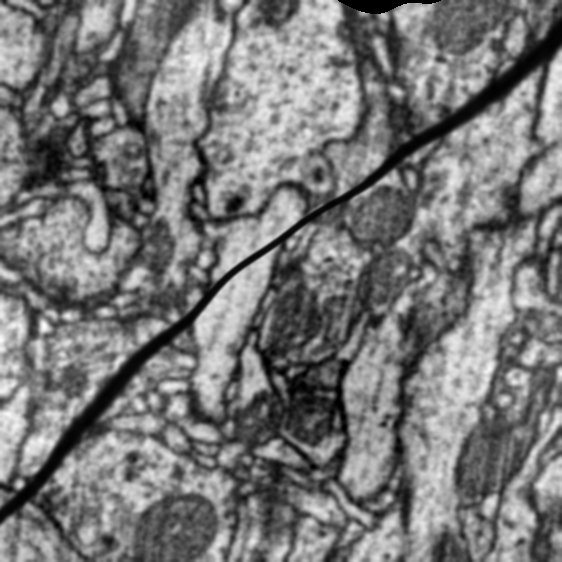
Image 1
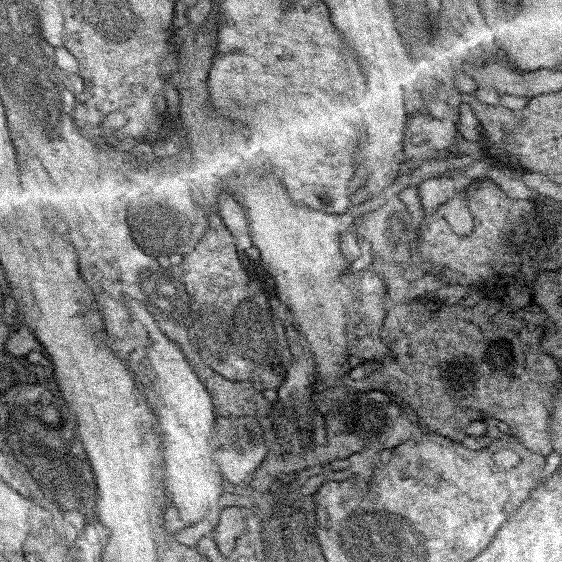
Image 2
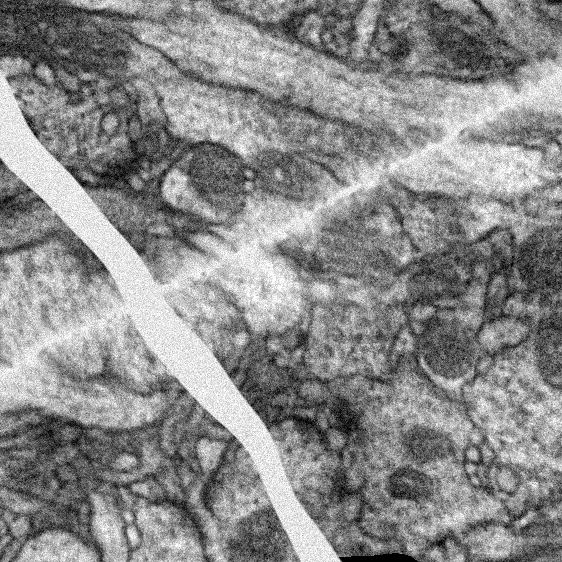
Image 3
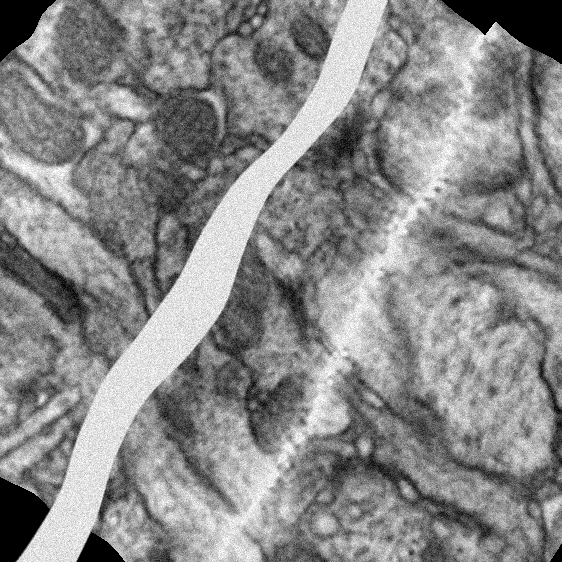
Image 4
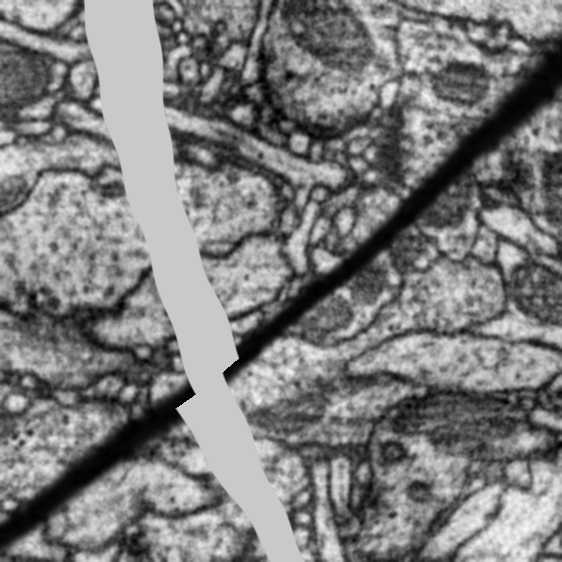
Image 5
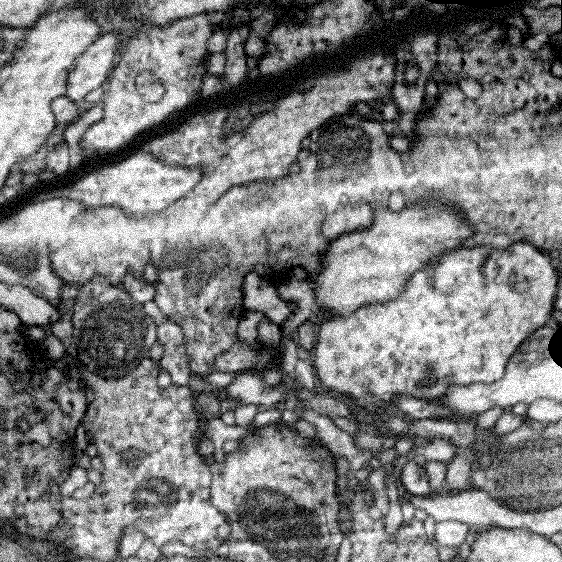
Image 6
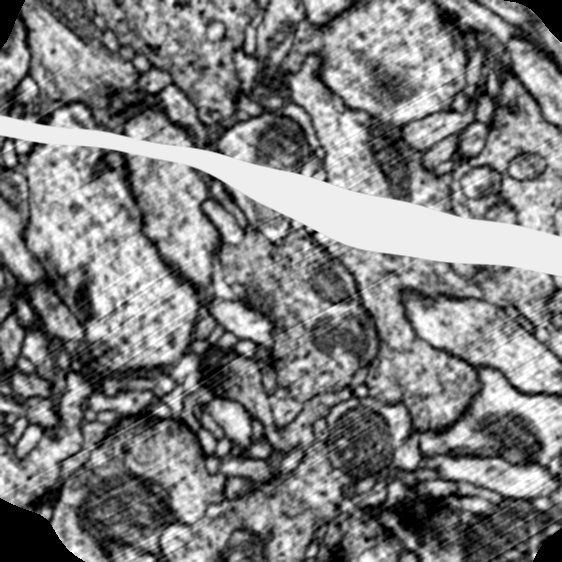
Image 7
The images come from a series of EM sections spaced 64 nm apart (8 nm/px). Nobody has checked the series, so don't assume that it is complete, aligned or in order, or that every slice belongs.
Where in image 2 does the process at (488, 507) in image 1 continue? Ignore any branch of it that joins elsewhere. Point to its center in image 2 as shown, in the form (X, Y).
(76, 518)

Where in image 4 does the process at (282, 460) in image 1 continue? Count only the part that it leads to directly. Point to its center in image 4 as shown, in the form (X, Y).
(187, 125)

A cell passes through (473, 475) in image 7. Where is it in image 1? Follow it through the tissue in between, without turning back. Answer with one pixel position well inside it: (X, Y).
(173, 438)

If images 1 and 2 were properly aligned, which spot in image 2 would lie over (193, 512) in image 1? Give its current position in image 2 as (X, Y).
(359, 526)

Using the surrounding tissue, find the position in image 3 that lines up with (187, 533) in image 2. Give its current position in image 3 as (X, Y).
(550, 154)

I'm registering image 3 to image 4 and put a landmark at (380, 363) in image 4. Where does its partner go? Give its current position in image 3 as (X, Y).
(174, 264)

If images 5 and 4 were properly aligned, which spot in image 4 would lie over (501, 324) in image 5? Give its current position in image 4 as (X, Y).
(63, 189)

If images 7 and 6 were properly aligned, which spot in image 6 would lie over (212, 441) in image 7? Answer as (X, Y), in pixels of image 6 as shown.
(241, 422)

